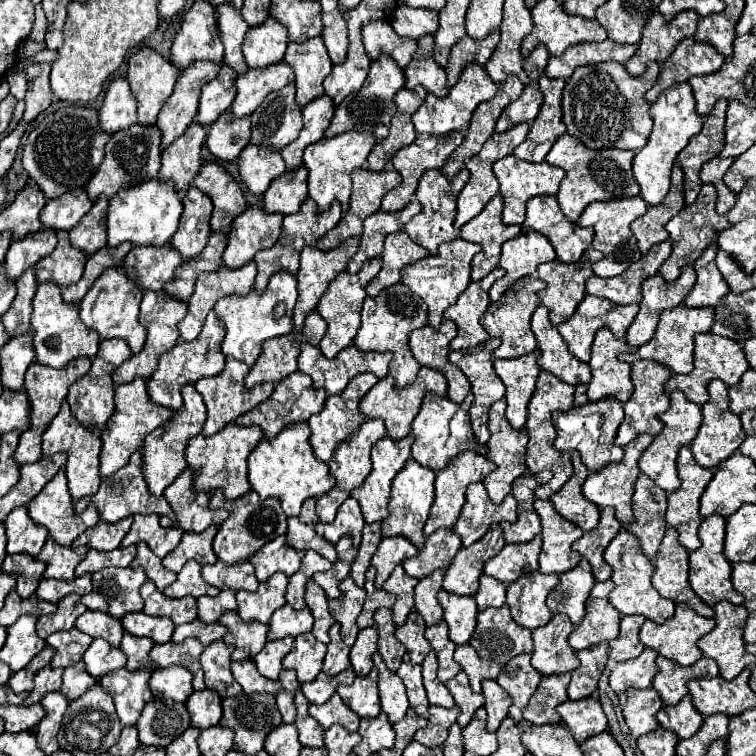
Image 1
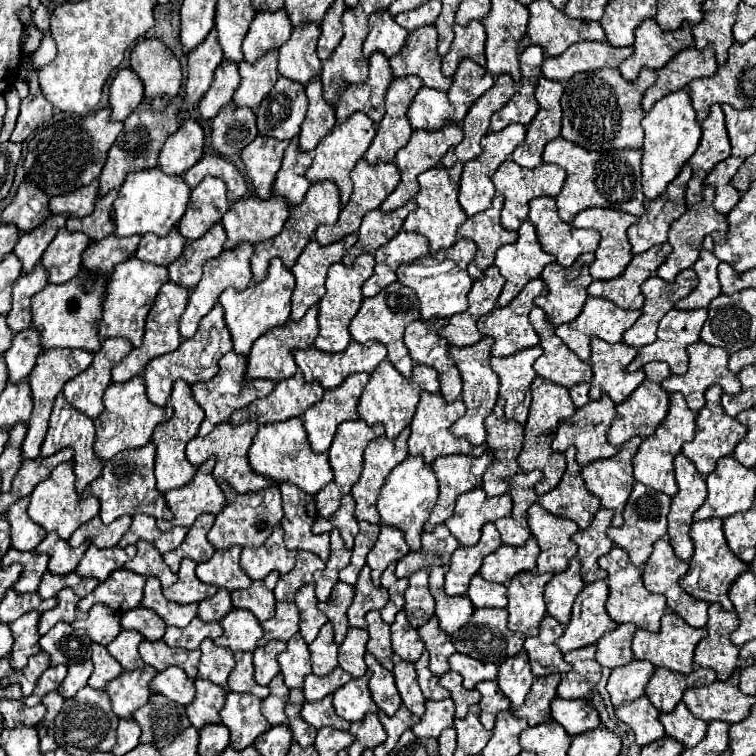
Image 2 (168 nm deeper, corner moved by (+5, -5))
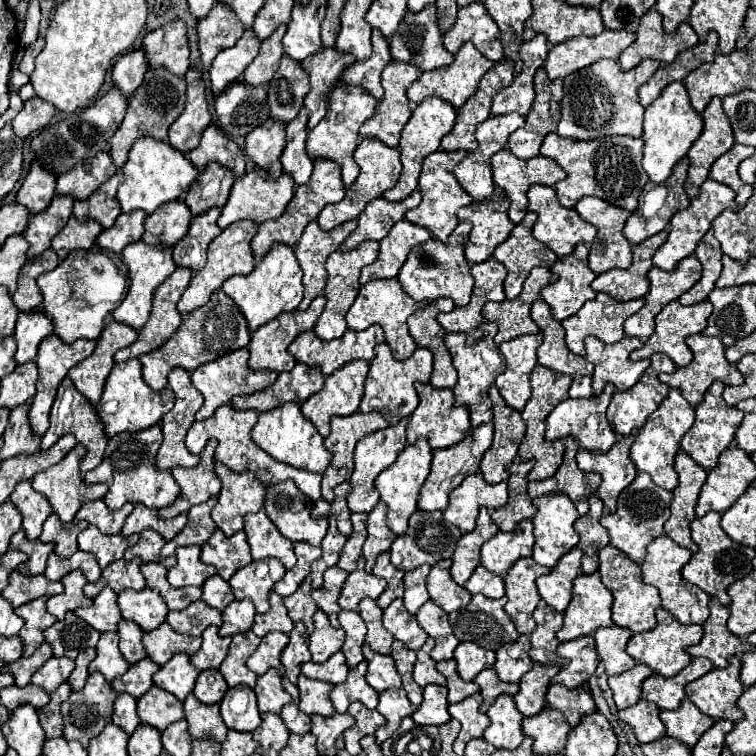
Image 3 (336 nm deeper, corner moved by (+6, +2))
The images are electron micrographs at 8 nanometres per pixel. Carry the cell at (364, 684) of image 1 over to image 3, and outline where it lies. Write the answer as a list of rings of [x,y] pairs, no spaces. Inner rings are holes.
[[[362,661],[358,667],[350,669],[348,679],[344,683],[340,683],[332,689],[330,697],[332,697],[336,713],[344,713],[348,709],[348,705],[354,701],[364,703],[368,709],[376,709],[378,693],[366,683],[366,679],[364,679],[366,669],[368,669],[368,663]]]

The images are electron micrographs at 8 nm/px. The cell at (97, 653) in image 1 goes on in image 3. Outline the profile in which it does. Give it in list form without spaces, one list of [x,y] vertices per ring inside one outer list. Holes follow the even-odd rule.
[[[102,633],[96,651],[98,655],[88,667],[90,673],[102,673],[106,681],[112,681],[128,671],[130,663],[122,657],[118,649],[118,633]]]

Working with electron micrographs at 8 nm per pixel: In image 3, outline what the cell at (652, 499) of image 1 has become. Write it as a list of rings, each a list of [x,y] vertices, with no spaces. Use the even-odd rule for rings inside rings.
[[[638,473],[636,479],[620,493],[618,509],[614,513],[606,513],[600,519],[600,523],[608,529],[610,545],[614,545],[622,553],[626,553],[634,563],[640,565],[646,557],[648,543],[664,533],[664,523],[670,517],[670,503],[672,503],[670,491],[654,485],[648,473]],[[666,495],[668,495],[668,501],[666,501]]]

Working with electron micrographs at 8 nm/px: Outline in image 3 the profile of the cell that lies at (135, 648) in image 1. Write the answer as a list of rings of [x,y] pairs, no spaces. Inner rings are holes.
[[[120,621],[118,635],[120,635],[120,653],[124,655],[124,659],[130,665],[138,663],[140,659],[146,657],[144,645],[142,645],[144,631],[136,623],[132,623],[132,621]]]

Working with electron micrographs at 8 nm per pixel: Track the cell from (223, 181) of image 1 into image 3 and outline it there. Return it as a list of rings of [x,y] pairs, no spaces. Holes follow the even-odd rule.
[[[208,125],[200,137],[200,145],[188,153],[190,161],[204,169],[210,161],[216,161],[228,169],[234,169],[234,173],[240,177],[244,175],[244,153],[240,147],[230,141],[222,131],[218,131],[214,125]]]

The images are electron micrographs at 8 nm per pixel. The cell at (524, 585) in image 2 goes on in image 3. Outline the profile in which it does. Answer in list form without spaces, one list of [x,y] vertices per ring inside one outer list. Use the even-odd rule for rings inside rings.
[[[532,557],[516,561],[510,571],[506,573],[506,597],[508,603],[504,605],[504,611],[516,625],[518,633],[530,635],[534,631],[534,609],[540,601],[536,579],[540,575],[550,573],[550,567],[538,565]]]

